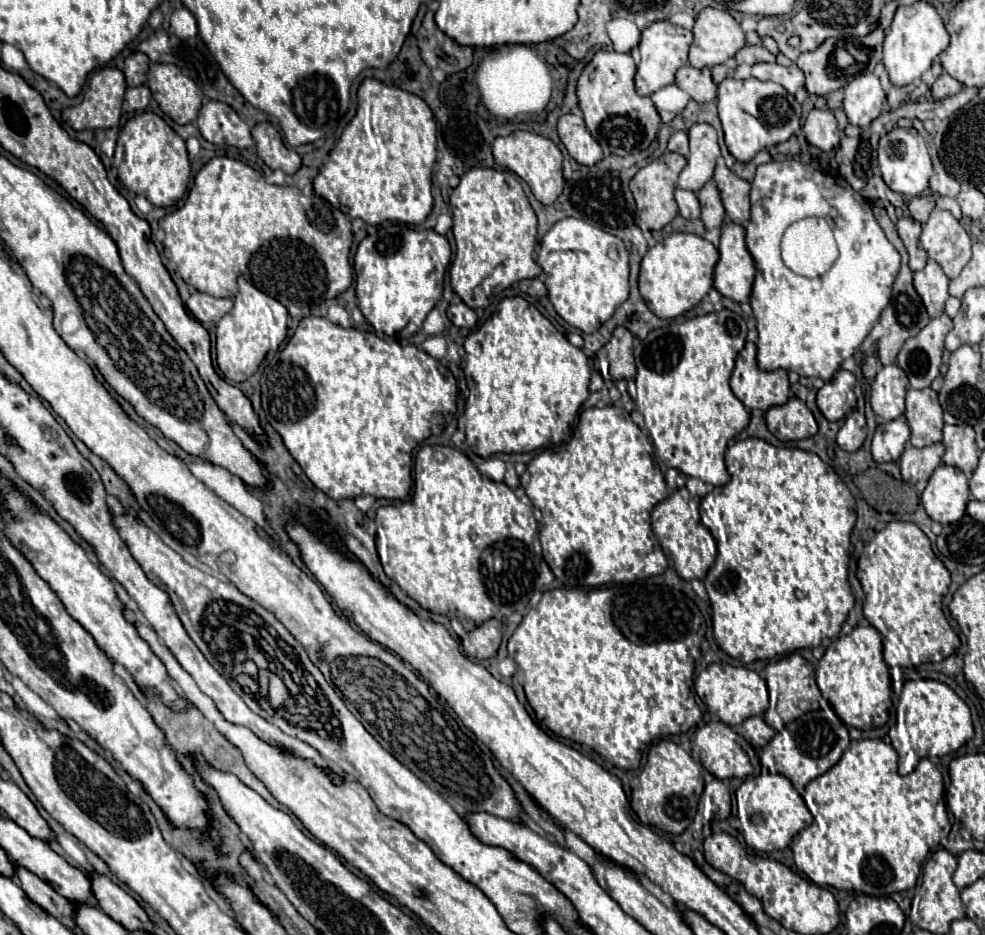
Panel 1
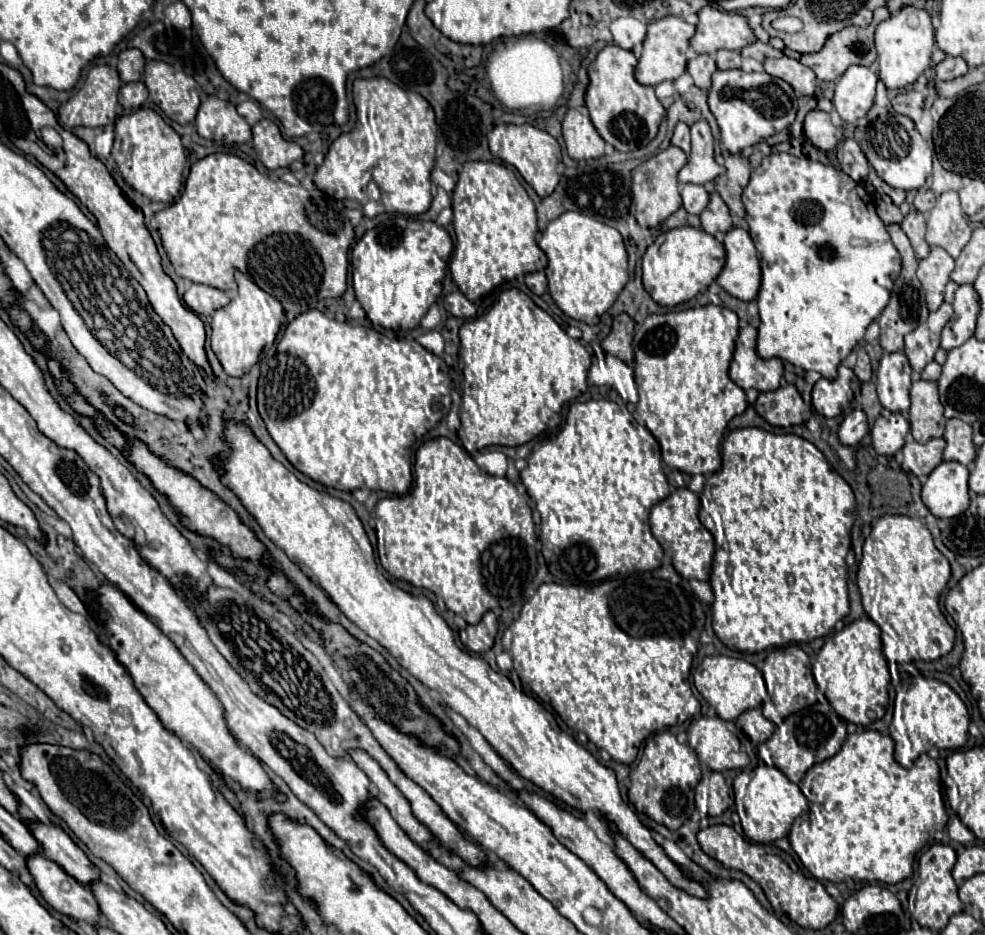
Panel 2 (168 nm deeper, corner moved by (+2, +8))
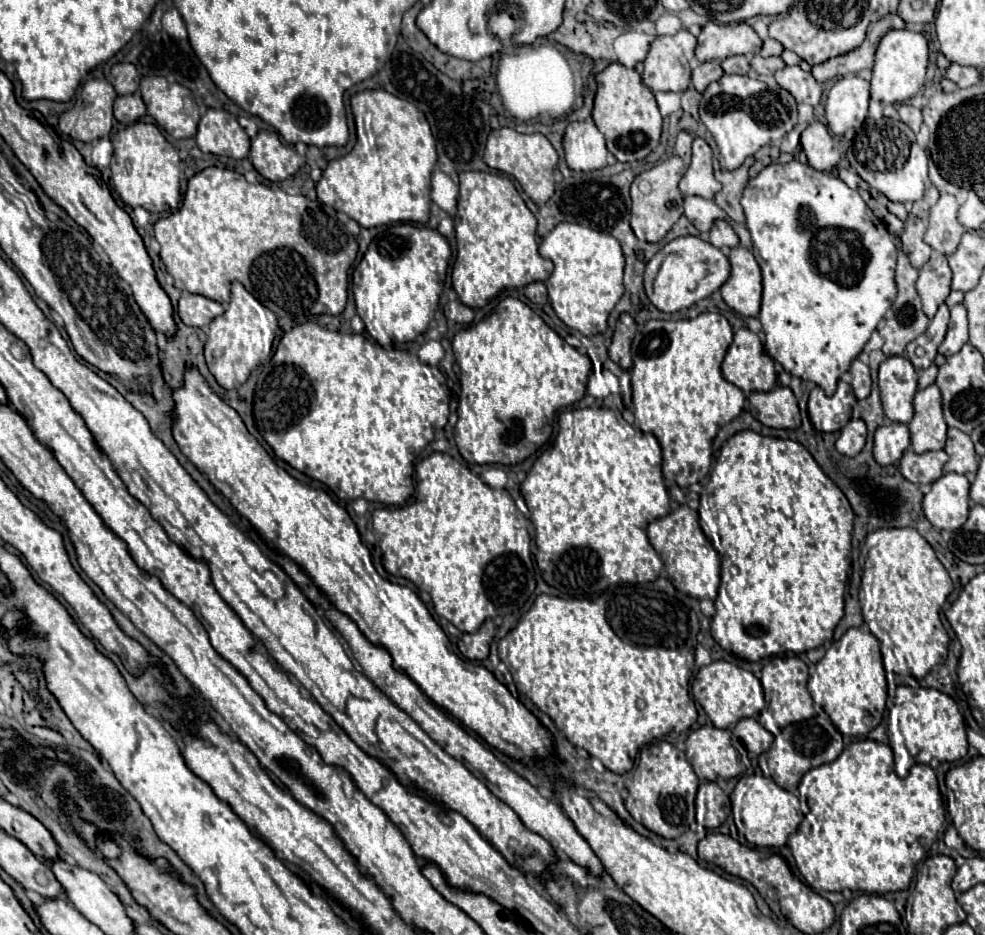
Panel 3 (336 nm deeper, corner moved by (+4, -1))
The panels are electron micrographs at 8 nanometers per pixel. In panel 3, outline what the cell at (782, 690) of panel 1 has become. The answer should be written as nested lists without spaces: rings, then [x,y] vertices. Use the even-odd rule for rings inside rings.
[[[775,656],[763,666],[761,685],[764,695],[767,696],[767,707],[759,717],[760,724],[774,736],[787,724],[801,722],[815,715],[813,700],[807,690],[807,664],[797,656]]]

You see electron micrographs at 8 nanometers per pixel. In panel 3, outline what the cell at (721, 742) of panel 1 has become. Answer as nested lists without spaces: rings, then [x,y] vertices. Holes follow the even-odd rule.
[[[705,724],[689,734],[685,746],[686,758],[699,778],[727,780],[745,772],[745,766],[731,744],[729,730],[719,730]]]

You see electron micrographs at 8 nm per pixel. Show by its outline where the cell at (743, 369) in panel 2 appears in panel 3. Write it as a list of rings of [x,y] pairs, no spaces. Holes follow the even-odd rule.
[[[739,328],[735,332],[721,372],[725,380],[735,384],[743,392],[769,392],[777,382],[773,360],[765,356],[759,336],[749,328]]]

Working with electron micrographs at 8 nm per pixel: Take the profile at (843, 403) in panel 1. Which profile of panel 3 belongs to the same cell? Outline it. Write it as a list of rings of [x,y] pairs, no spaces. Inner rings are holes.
[[[843,381],[838,382],[836,392],[831,398],[817,386],[809,396],[809,418],[817,430],[837,432],[845,426],[843,411],[853,406],[856,398],[851,386]]]

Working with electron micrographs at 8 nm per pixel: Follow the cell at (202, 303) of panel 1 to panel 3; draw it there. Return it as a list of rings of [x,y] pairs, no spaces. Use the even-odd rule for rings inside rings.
[[[185,292],[179,298],[179,312],[177,314],[183,320],[183,324],[187,324],[187,326],[199,326],[199,328],[207,326],[221,312],[223,312],[223,306],[219,302],[209,300],[201,294]]]

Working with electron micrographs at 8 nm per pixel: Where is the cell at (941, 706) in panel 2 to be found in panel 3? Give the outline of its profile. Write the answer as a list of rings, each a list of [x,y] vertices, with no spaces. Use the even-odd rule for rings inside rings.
[[[899,686],[893,702],[888,713],[887,736],[893,750],[897,776],[907,777],[916,762],[929,764],[933,758],[939,762],[955,762],[967,754],[969,742],[963,716],[951,696],[933,688]]]

